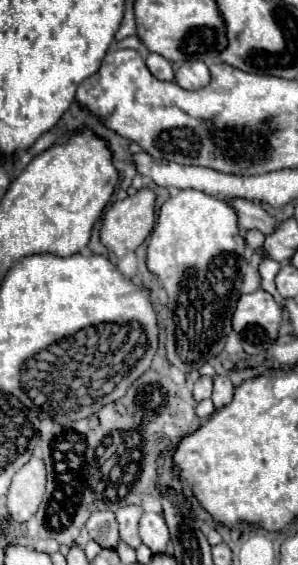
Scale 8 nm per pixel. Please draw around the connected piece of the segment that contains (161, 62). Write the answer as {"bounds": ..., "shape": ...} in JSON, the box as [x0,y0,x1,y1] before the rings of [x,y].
{"bounds":[146,53,174,81],"shape":[[[148,53],[148,57],[146,57],[146,65],[148,65],[150,73],[152,73],[156,79],[160,79],[160,81],[172,81],[172,79],[174,79],[172,63],[168,63],[168,59],[164,59],[162,55]]]}

